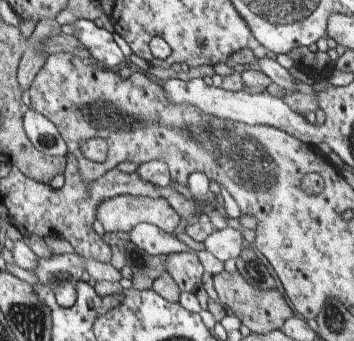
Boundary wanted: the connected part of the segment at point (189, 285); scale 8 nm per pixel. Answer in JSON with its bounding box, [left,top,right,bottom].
[166,250,204,292]

